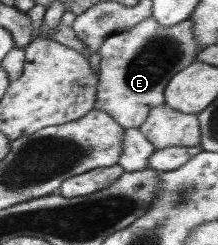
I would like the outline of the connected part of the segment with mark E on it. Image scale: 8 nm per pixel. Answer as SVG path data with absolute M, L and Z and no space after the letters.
M149 16L127 32L108 36L98 50L101 61L94 108L110 114L123 129L143 126L149 111L165 104L164 90L171 77L196 60L199 50L193 25L187 19L162 27Z

